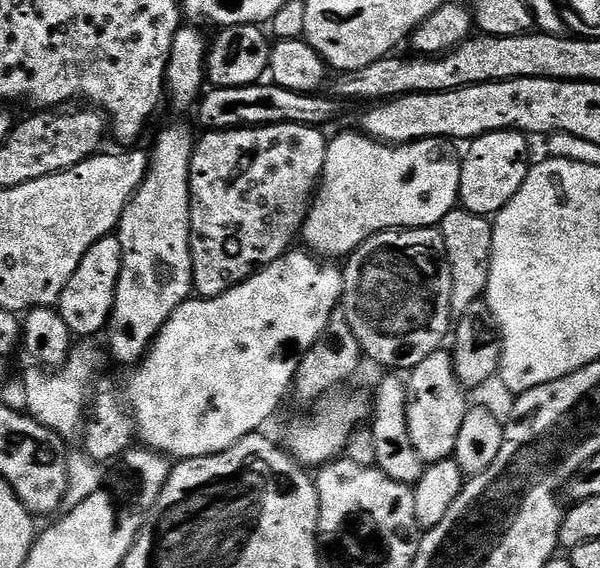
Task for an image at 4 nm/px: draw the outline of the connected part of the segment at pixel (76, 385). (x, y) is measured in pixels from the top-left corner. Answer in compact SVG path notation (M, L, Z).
M76 345L62 366L48 372L38 365L28 365L28 370L21 374L21 381L25 384L26 413L35 418L45 428L49 428L57 437L70 440L80 437L85 426L85 415L89 410L89 394L87 389L103 362L103 354L95 346Z

